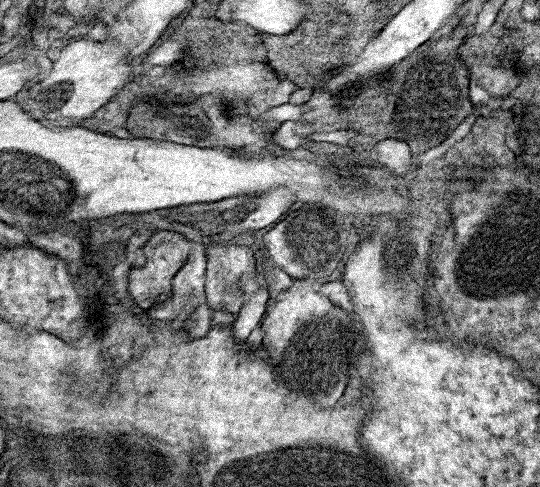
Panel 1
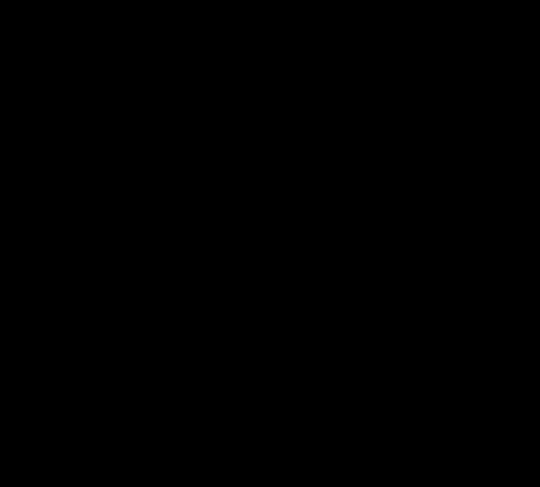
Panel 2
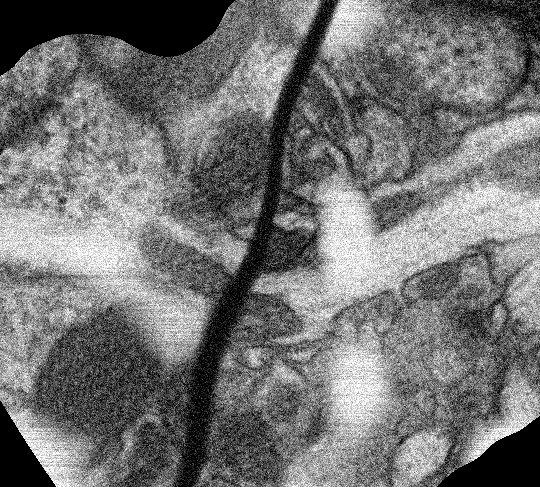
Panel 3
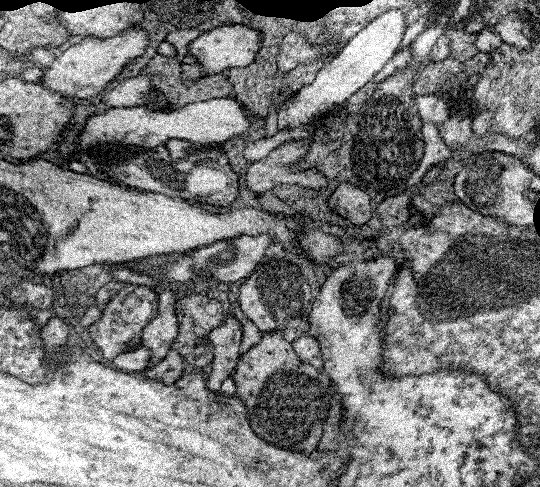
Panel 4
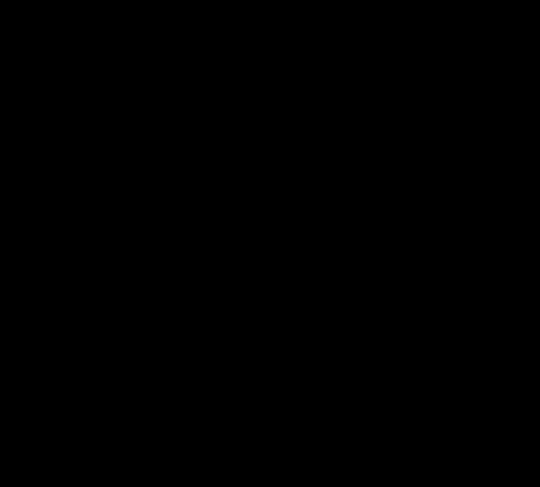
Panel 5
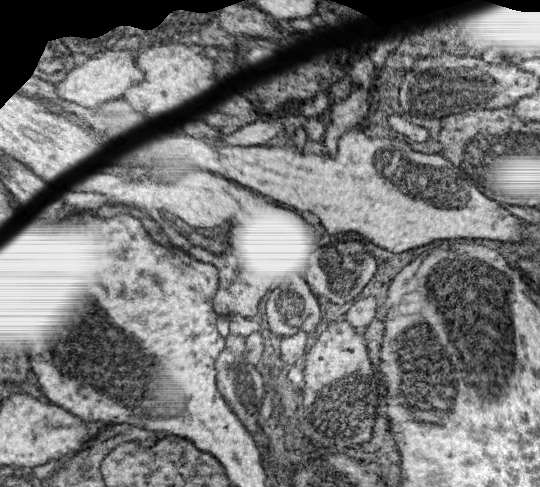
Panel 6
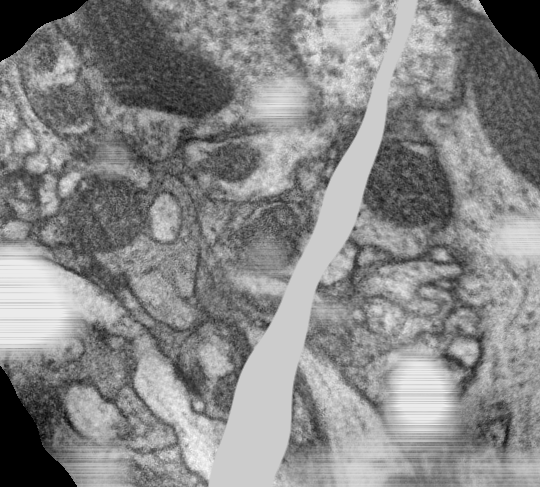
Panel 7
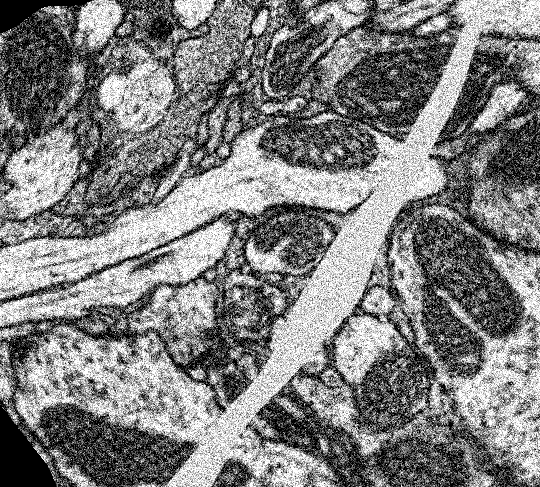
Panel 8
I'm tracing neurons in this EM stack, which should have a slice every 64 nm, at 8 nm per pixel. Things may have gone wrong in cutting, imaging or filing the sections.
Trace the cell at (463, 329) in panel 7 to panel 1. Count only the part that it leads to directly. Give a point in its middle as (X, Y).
(199, 325)

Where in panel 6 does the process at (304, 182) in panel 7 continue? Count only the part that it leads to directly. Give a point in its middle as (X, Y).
(362, 313)

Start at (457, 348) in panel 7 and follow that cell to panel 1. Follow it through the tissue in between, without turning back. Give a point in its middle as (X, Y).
(160, 312)

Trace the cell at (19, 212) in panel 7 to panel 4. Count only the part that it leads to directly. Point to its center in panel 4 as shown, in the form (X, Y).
(457, 84)

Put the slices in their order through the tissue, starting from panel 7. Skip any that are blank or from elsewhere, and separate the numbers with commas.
7, 4, 1, 3, 8, 6

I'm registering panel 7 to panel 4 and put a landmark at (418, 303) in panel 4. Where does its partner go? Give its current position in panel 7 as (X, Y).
(220, 104)

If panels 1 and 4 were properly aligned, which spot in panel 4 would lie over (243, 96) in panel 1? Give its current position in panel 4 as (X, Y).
(210, 138)

